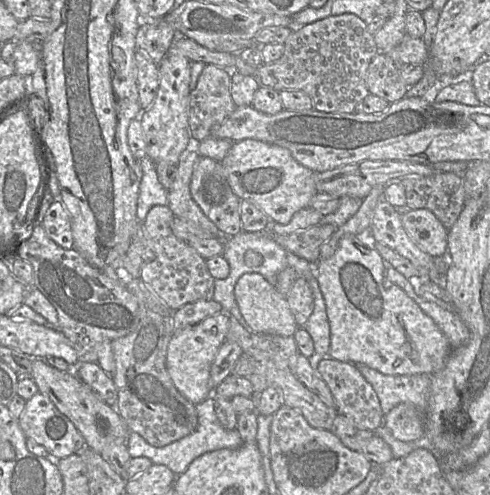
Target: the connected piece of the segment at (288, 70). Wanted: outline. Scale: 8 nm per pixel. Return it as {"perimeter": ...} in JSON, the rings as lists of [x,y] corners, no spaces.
{"perimeter":[[[350,13],[330,15],[307,24],[292,31],[283,46],[283,54],[277,61],[261,66],[251,66],[234,54],[234,71],[242,75],[250,75],[258,81],[259,86],[269,87],[278,92],[301,90],[311,98],[313,109],[322,112],[354,113],[355,106],[370,94],[366,86],[365,75],[372,58],[379,53],[379,49],[368,30],[368,25],[356,15]]]}

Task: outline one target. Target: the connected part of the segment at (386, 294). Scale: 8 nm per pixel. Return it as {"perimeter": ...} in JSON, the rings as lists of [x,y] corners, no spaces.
{"perimeter":[[[344,236],[336,251],[315,264],[315,276],[320,286],[330,325],[328,355],[352,364],[364,364],[386,375],[433,375],[444,366],[453,350],[435,322],[397,285],[386,278],[387,264],[381,255],[357,236]]]}

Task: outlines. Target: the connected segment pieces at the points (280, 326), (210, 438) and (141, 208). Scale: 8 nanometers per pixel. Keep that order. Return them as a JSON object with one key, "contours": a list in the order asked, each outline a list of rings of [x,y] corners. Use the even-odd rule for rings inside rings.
{"contours":[[[[255,272],[243,274],[235,284],[234,294],[240,313],[251,331],[293,337],[299,328],[288,306],[286,297],[281,295],[275,287],[260,274]]],[[[207,397],[195,405],[198,416],[196,429],[189,435],[162,447],[150,445],[138,433],[130,431],[126,442],[126,447],[131,457],[147,457],[153,463],[165,465],[174,474],[180,475],[188,468],[193,460],[202,454],[223,448],[237,448],[244,441],[237,429],[229,430],[222,426],[217,418],[213,397]]],[[[145,156],[140,161],[142,178],[139,186],[136,215],[143,222],[153,206],[167,206],[167,191],[158,179],[155,163]]]]}

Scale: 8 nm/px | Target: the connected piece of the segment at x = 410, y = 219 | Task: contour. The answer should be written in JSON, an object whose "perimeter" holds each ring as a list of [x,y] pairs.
{"perimeter":[[[409,210],[400,218],[407,235],[420,250],[432,257],[441,257],[447,251],[448,230],[430,210]]]}

